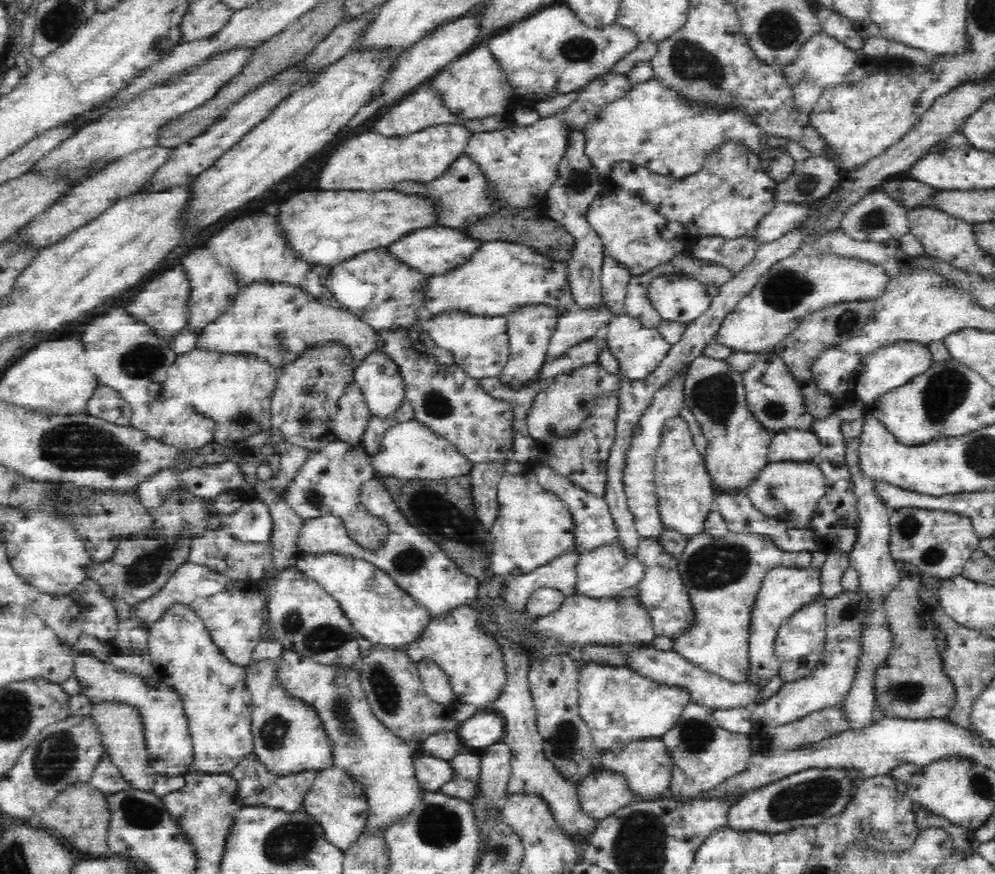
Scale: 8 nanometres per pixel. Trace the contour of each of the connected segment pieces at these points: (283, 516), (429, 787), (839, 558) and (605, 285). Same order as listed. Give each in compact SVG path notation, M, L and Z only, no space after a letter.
M274 504L270 509L271 536L275 544L275 566L268 569L291 568L291 557L298 553L297 540L303 519L289 504Z
M422 752L410 756L410 768L422 793L438 791L440 785L453 779L448 762Z
M846 551L830 552L819 572L821 596L833 599L842 593L840 580L844 571L850 566L849 553Z
M605 256L600 274L600 298L602 309L612 317L625 315L624 296L630 273Z

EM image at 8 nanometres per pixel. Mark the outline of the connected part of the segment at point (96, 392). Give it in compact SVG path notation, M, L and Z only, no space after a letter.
M96 385L86 404L86 414L106 423L126 427L132 418L130 405L114 387Z

